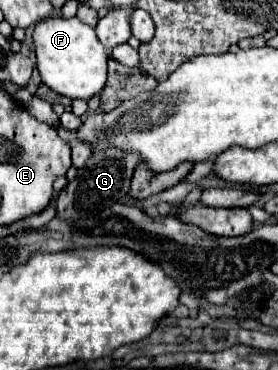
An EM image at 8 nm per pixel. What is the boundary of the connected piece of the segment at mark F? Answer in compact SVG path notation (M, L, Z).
M49 17L41 21L33 31L33 45L37 55L37 69L41 73L43 83L71 101L83 99L89 101L93 95L101 93L107 81L107 49L97 39L93 27L81 23L77 17Z

